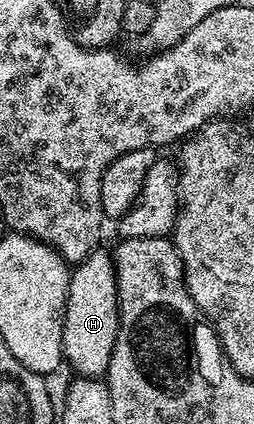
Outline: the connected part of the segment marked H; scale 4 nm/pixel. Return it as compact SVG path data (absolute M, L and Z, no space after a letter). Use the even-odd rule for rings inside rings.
M96 248L72 269L67 307L63 313L63 357L78 377L102 379L109 368L119 331L119 293L115 259Z

